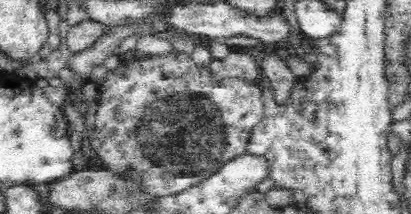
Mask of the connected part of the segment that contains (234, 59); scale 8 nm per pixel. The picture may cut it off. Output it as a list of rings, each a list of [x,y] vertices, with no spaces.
[[[250,47],[231,48],[224,59],[213,60],[211,70],[216,75],[235,75],[254,82],[260,76],[260,71],[251,51]]]

